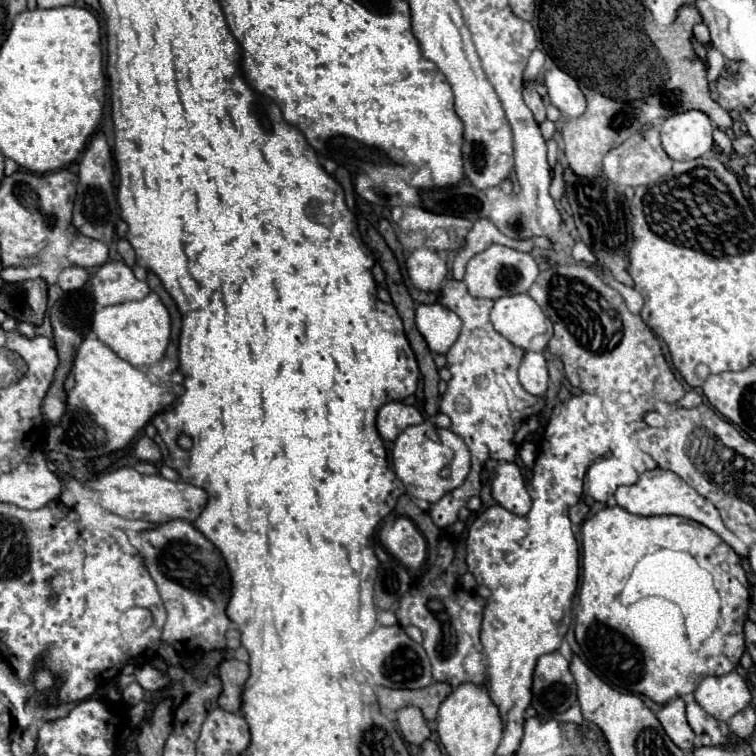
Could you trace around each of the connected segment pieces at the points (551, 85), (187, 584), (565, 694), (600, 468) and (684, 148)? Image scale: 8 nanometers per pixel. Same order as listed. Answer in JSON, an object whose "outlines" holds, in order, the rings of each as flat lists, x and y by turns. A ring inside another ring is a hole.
{"outlines":[[[551,68,543,72,541,80,547,88,551,104,557,106,567,118,577,118,585,112,585,96,569,74,559,68]],[[169,520,157,528,143,530,141,540,145,566,155,580,167,610,163,642,195,642,195,648,201,648,205,652,223,650,225,632,231,624,225,616,231,586,221,552,187,520]],[[559,652,543,654,533,672,531,706,539,714,563,714,577,704,577,684]],[[599,458,587,470,584,489,588,496,597,502,605,502,615,494,619,486,631,486,639,480,639,474,633,466,617,458]],[[697,110,681,112,663,122,659,128,663,150,671,160,693,160,713,148,711,120]]]}

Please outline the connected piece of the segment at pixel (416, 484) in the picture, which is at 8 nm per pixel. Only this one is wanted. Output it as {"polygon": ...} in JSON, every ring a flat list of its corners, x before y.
{"polygon":[[425,420,417,426,405,428,397,436,393,446,393,470,399,480,405,484,407,494,427,502,437,502,443,494,459,488,471,468,471,456,467,444,455,432,435,426,431,420]]}

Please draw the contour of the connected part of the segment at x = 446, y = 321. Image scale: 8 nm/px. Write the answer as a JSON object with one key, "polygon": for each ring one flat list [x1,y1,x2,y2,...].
{"polygon":[[419,304,415,312,417,330,427,340,431,352,445,354,457,340,461,320,443,304]]}

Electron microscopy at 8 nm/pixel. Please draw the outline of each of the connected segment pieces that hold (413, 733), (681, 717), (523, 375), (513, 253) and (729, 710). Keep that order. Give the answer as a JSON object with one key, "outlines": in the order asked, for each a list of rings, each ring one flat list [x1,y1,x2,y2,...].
{"outlines":[[[417,706,401,708,397,712,397,722,403,732,403,738,409,744,423,744,431,736,431,730,423,718,423,712]],[[681,698,667,702,657,712,657,720,665,728,667,736,681,748,681,750,693,750,695,748,695,734,687,724,685,718,685,702]],[[525,352,519,366,519,382,533,396,545,394,549,376,547,376,547,360,543,352]],[[493,244,469,260,467,270,465,270,465,284,467,284,471,296,495,300,495,298,501,298,507,294,527,292,529,286,533,284,533,280,537,278,537,274,539,274,539,268,537,268,537,262,531,258,531,254]],[[729,672,725,676,707,676,695,690,695,702,715,720,729,722,751,702,751,692,737,672]]]}

